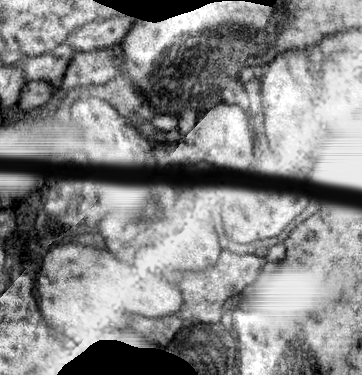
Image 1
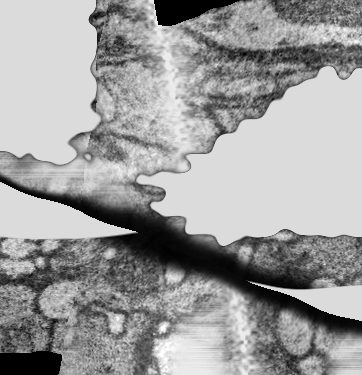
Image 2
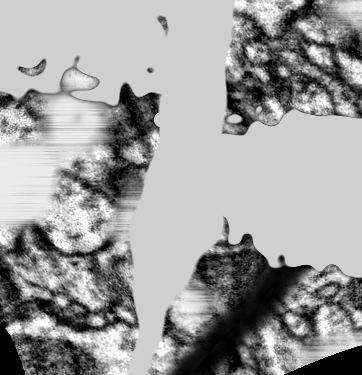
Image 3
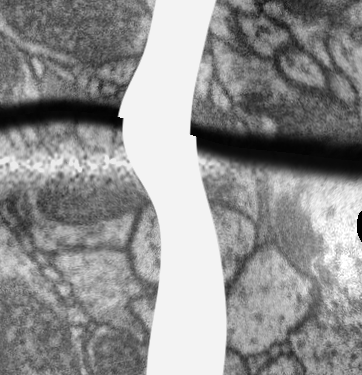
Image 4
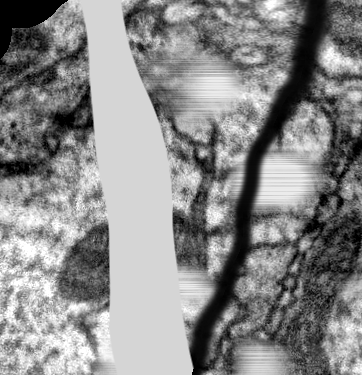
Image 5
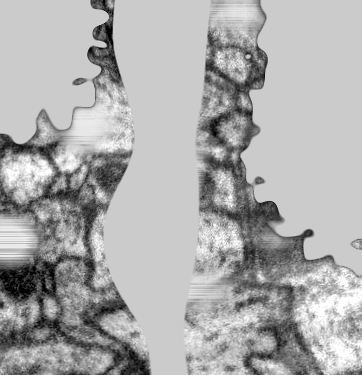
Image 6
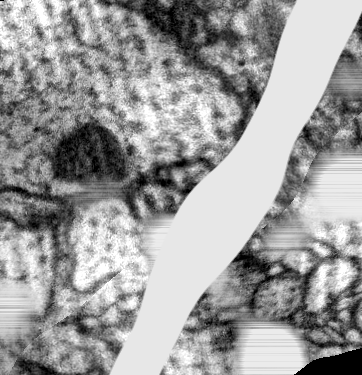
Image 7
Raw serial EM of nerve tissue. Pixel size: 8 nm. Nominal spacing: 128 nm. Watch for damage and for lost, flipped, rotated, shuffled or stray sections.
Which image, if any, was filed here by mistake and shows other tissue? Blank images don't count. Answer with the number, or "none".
2

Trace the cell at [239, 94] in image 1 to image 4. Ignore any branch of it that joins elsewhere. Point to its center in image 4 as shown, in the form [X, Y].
[120, 72]

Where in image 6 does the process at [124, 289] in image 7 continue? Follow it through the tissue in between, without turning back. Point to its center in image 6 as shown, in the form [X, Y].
[78, 300]

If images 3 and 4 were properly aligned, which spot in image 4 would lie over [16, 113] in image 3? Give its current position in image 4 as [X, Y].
[306, 270]

